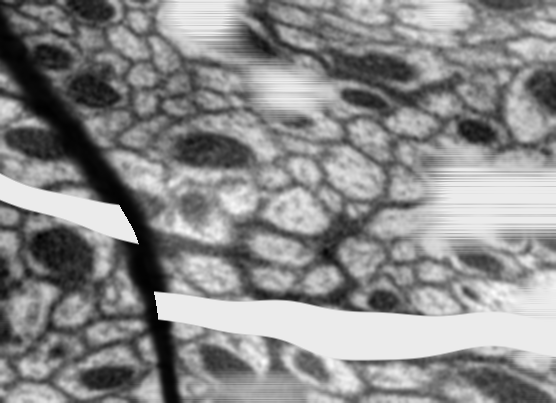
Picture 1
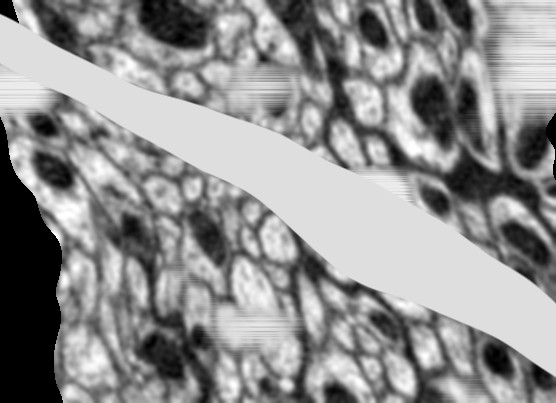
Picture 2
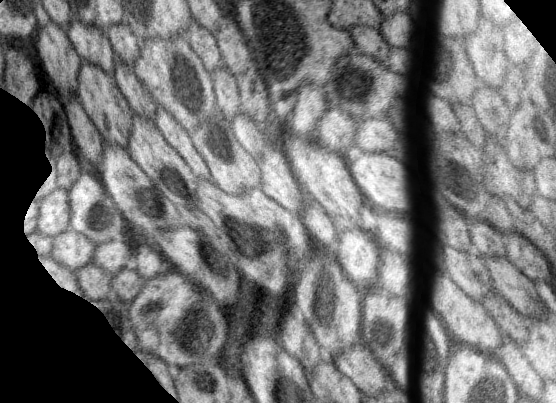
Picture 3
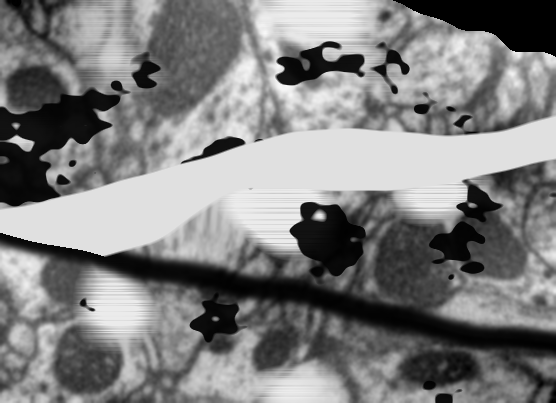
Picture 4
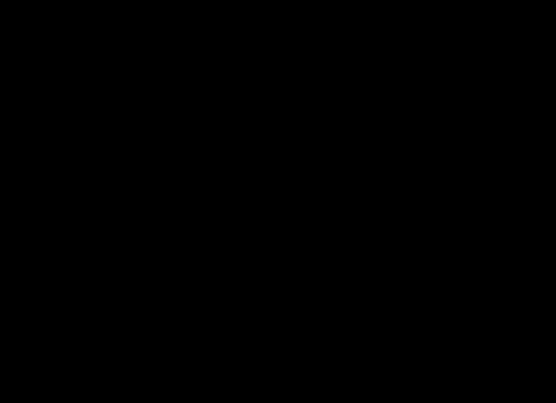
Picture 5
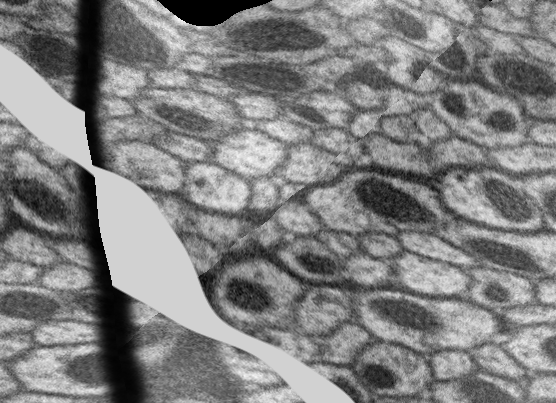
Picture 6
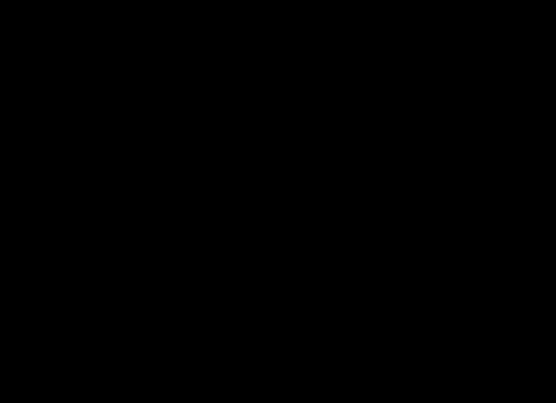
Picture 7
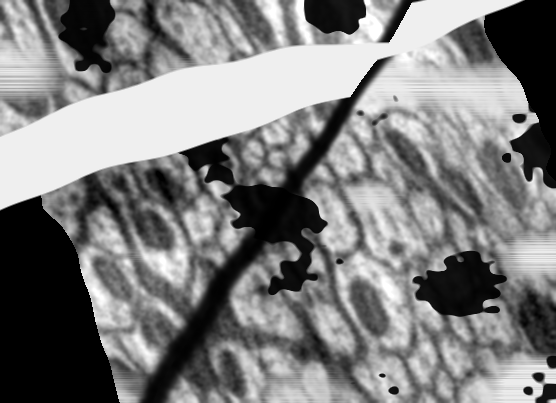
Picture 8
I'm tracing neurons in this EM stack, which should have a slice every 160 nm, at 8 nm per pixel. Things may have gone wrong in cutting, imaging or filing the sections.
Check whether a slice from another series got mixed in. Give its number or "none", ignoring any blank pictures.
4

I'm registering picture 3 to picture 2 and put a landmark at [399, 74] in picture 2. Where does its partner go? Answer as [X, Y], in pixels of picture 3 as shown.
[250, 204]

